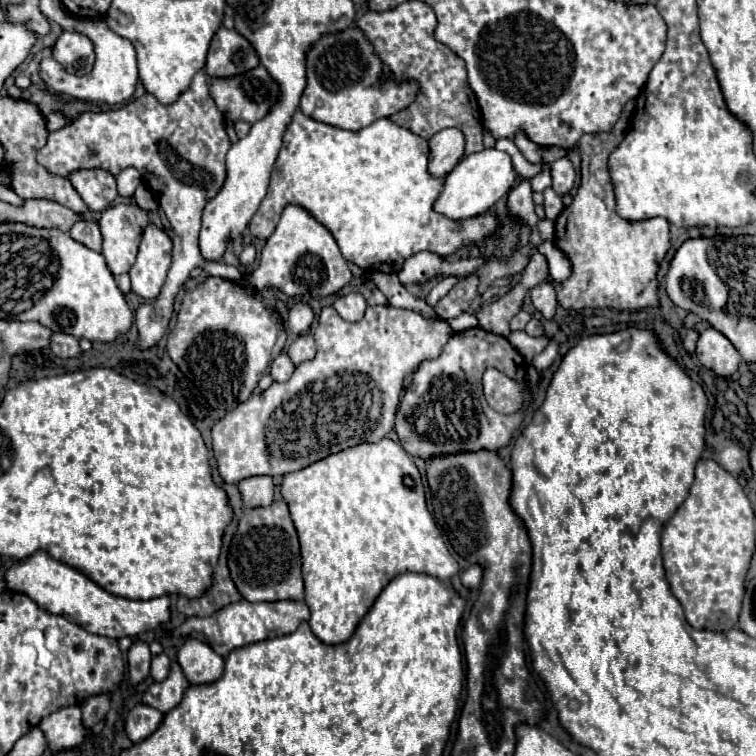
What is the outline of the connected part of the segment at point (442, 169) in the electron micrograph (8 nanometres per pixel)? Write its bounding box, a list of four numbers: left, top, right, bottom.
[429,129,463,179]

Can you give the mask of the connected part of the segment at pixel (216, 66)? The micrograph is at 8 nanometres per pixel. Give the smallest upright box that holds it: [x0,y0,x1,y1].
[205,27,259,77]

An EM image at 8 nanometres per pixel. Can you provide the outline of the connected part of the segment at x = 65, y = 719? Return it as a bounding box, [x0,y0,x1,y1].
[39,705,87,751]

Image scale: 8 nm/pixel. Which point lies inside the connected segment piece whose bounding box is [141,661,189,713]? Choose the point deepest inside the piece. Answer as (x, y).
(164, 695)

